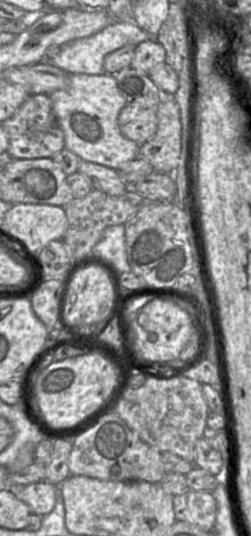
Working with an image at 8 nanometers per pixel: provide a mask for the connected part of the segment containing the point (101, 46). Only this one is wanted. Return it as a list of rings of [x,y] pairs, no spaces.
[[[116,21],[99,32],[87,37],[78,38],[61,45],[60,53],[53,59],[46,59],[45,55],[41,62],[59,67],[69,74],[97,75],[104,72],[103,62],[107,54],[125,45],[137,45],[142,41],[151,39],[152,36],[135,22]]]

